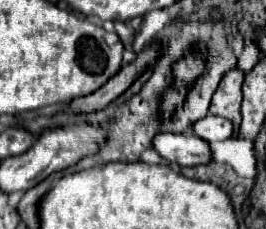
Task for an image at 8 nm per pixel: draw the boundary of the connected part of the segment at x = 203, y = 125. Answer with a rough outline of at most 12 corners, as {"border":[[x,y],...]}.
{"border":[[207,115],[191,125],[203,141],[225,141],[231,121]]}

